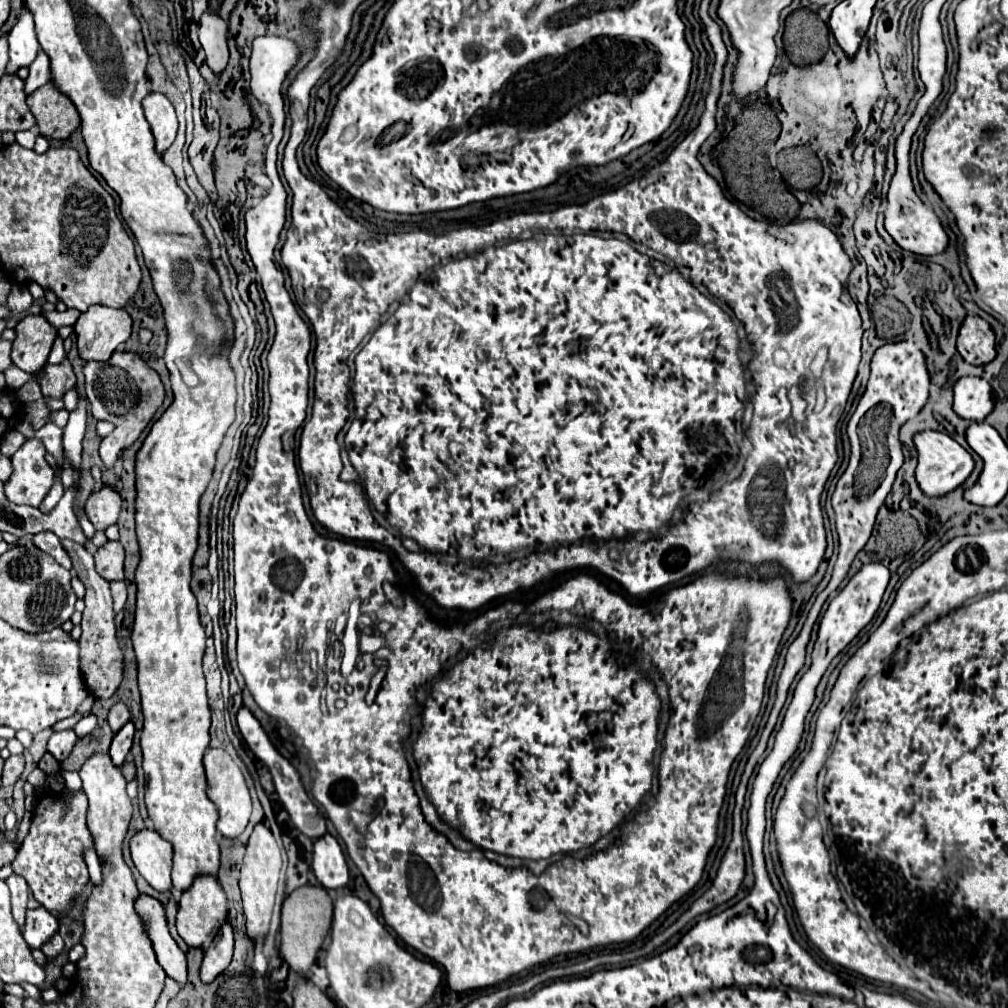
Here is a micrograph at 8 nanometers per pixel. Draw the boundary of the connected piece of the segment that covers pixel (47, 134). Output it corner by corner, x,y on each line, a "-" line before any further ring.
46,84
26,98
36,118
38,132
48,140
66,140
80,126
80,116
70,98
62,96
52,84

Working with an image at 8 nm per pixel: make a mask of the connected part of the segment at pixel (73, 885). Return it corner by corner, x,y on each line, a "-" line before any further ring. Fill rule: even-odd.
78,792
70,800
70,808
62,812
62,794
44,794
34,810
30,832
12,862
14,872
28,880
34,898
50,912
66,912
72,906
76,894
80,894
88,882
88,868
82,860
86,848
94,848
90,832
86,832
86,796

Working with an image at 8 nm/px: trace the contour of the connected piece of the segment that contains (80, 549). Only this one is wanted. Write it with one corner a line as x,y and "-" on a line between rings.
62,540
66,552
72,558
74,570
78,572
78,578
86,586
86,608
82,612
82,636
78,640
80,646
80,672
84,678
86,692
92,700
108,700
112,694
118,690
124,674
124,654
116,636
116,626
114,626
114,612
112,612
112,596
110,596
110,584
98,576
94,568
94,556
78,542
74,540

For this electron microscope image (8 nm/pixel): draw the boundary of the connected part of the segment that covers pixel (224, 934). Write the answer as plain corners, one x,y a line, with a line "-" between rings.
226,922
220,930
220,934
214,938
214,942
210,944
210,948
206,948
204,952
204,960
202,960
202,968
200,968
200,978
202,982
212,982
216,976
220,976
230,960
232,960
232,948
234,948
234,936
232,936
232,926
230,922

